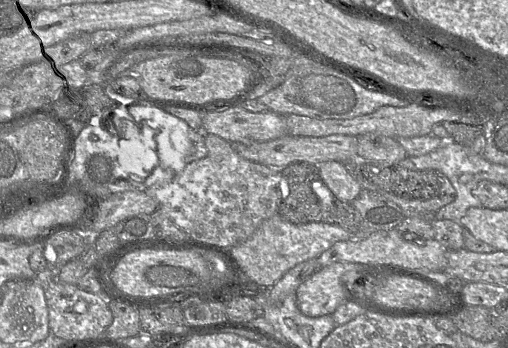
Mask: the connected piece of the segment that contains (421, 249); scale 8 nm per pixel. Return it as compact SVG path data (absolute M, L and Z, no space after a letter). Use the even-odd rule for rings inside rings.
M397 229L377 231L368 236L353 236L348 241L339 241L318 257L319 268L334 262L350 262L364 265L377 263L396 264L423 272L445 271L447 269L447 249L434 239L425 241L407 241Z

